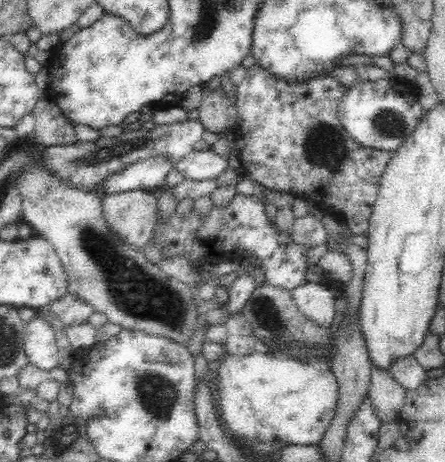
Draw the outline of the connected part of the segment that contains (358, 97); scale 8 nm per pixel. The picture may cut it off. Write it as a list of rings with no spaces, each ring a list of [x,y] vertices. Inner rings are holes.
[[[396,77],[376,81],[360,79],[347,86],[338,104],[339,120],[354,141],[363,148],[372,147],[390,152],[398,149],[401,141],[414,131],[423,113],[416,82]]]

